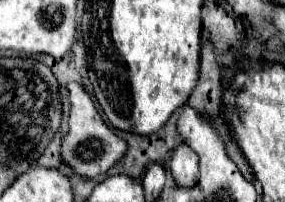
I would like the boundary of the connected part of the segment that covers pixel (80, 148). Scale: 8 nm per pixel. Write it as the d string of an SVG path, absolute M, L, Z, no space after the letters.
M69 83L69 93L71 93L71 113L69 113L69 135L63 141L61 147L61 155L65 165L71 163L71 167L81 173L83 177L97 177L101 173L105 173L107 169L111 169L113 165L117 165L121 161L121 157L125 157L127 153L127 141L123 141L121 137L117 137L107 123L103 121L103 117L99 117L99 111L93 103L93 99L89 97L89 93L79 85L79 83Z

